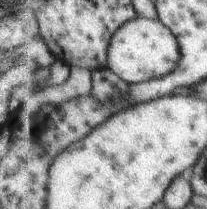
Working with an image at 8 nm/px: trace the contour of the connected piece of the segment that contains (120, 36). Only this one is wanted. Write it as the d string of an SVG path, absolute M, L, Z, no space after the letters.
M136 17L119 28L114 35L109 50L108 67L131 85L144 84L170 76L180 68L182 59L183 49L179 37L164 21Z

